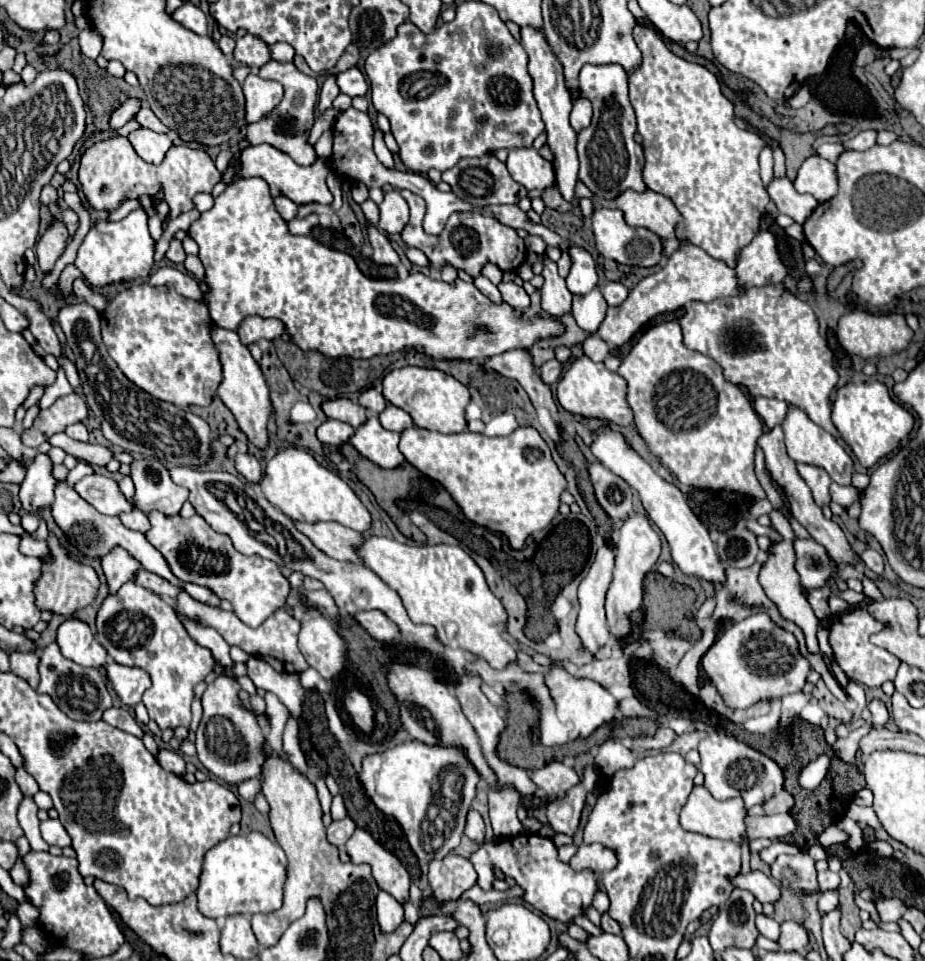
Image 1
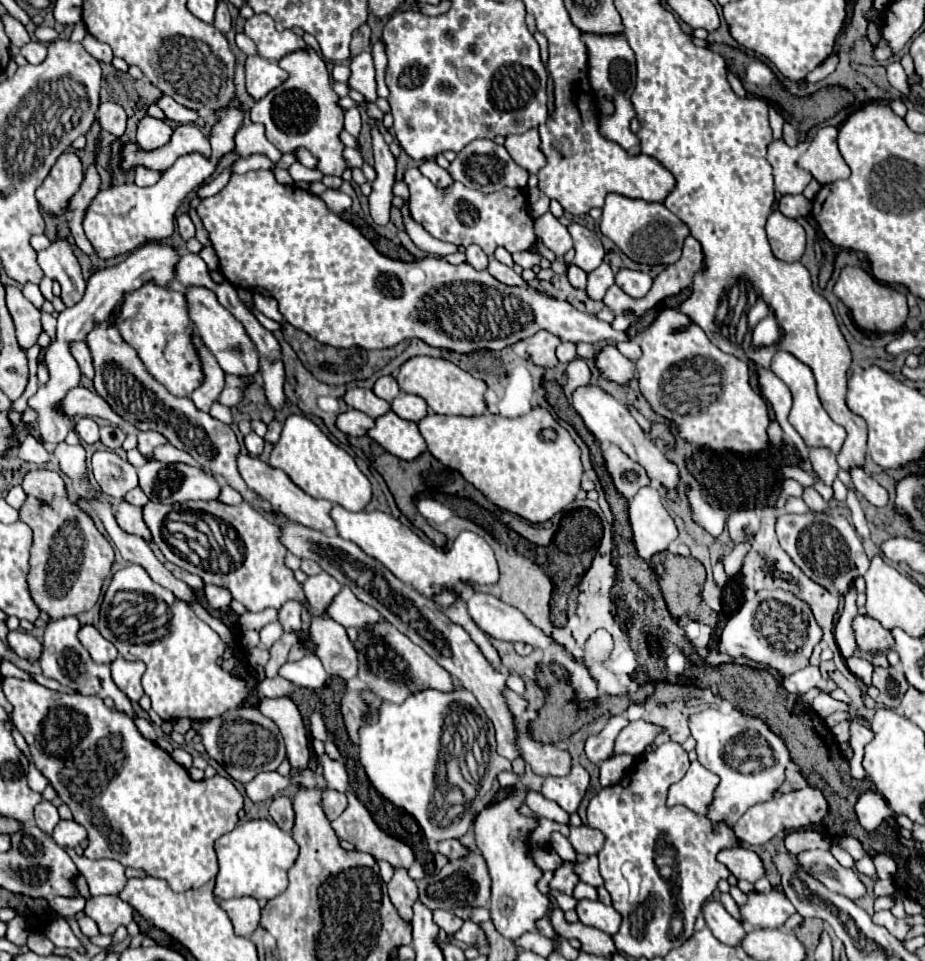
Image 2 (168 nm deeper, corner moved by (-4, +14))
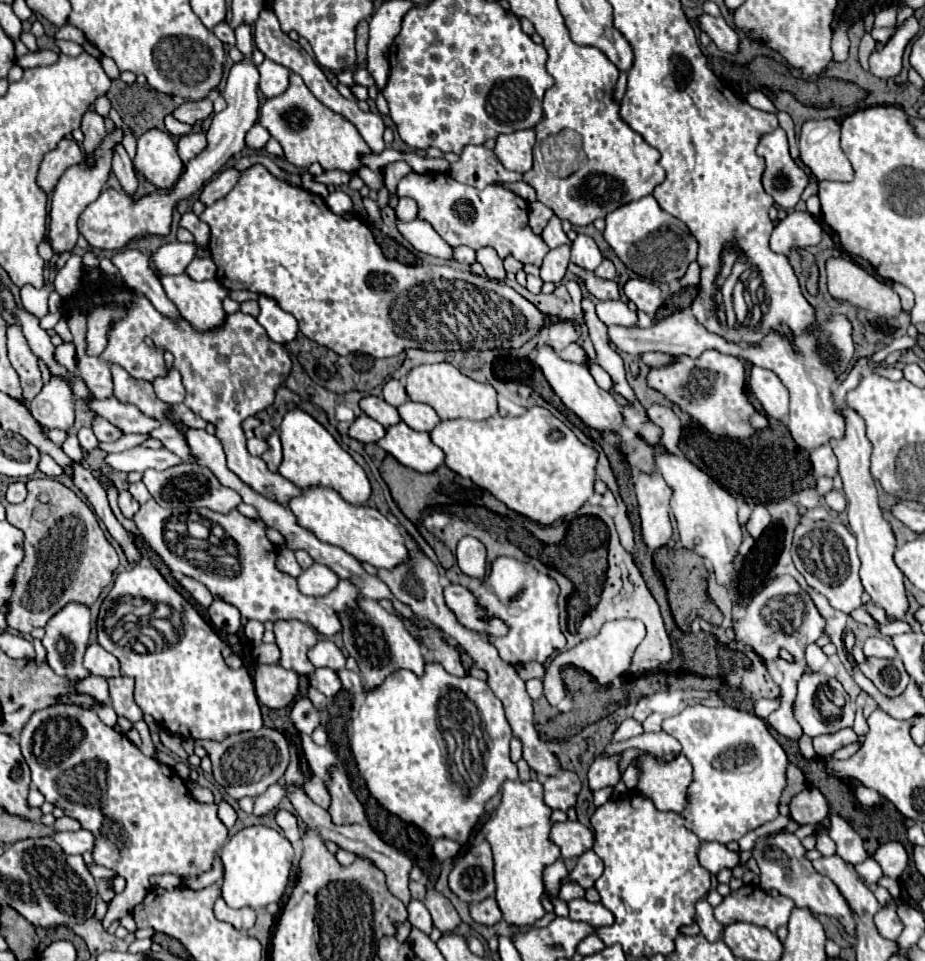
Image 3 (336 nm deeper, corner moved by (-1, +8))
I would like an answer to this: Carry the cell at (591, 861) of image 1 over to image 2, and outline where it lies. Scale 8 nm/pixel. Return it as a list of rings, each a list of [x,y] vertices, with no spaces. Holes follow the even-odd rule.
[[[585,824],[581,826],[569,826],[569,842],[571,846],[575,848],[577,854],[597,854],[605,842],[601,830],[595,830],[595,828],[589,828]]]

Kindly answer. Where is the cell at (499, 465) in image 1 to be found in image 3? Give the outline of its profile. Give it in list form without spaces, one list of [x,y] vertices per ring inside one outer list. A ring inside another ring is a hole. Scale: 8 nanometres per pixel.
[[[534,406],[526,410],[522,416],[492,416],[488,420],[444,420],[430,432],[430,440],[442,448],[446,460],[444,464],[464,476],[470,478],[476,486],[490,492],[510,510],[538,522],[538,524],[554,524],[556,520],[574,514],[592,494],[594,494],[594,466],[596,466],[596,452],[584,446],[574,432],[564,426],[558,418],[554,418],[546,408]]]

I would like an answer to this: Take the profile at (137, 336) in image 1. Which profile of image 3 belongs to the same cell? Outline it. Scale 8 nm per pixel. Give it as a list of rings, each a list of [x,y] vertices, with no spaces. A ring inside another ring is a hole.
[[[168,372],[166,376],[160,376],[158,380],[152,382],[152,386],[154,386],[156,396],[162,402],[168,402],[172,406],[184,402],[184,398],[186,398],[186,390],[182,386],[182,380],[180,380],[178,372]]]

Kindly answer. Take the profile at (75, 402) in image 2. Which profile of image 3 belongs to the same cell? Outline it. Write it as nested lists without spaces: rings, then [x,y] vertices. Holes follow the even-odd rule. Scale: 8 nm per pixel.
[[[116,398],[90,400],[88,408],[94,414],[110,420],[110,424],[114,424],[116,428],[122,428],[122,434],[148,434],[150,430],[154,430],[154,428],[158,428],[162,424],[160,420],[146,418],[132,404],[120,404]]]

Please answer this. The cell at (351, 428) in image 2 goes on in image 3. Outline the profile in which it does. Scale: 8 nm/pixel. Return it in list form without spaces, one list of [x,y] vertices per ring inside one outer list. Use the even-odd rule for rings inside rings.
[[[358,416],[350,430],[348,430],[350,438],[368,444],[368,442],[378,442],[384,436],[384,426],[380,426],[376,420],[372,420],[370,416]]]

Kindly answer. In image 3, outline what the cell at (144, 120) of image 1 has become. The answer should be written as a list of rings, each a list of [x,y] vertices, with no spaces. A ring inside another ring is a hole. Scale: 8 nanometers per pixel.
[[[200,100],[200,102],[184,102],[182,106],[178,106],[172,116],[184,124],[196,124],[198,120],[204,120],[212,114],[212,100]]]

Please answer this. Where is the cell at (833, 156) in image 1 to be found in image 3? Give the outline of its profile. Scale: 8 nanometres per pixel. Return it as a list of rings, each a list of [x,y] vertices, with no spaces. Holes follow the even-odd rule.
[[[776,128],[772,134],[764,134],[758,144],[758,154],[766,160],[766,170],[762,176],[764,190],[776,200],[778,206],[786,210],[794,208],[808,184],[808,176],[790,158],[786,132]]]

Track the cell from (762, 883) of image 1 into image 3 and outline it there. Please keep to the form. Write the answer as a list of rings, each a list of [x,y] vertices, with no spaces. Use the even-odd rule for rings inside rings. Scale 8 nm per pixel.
[[[702,842],[700,852],[698,852],[698,860],[712,874],[718,874],[722,868],[734,870],[736,866],[742,866],[740,856],[718,842]]]

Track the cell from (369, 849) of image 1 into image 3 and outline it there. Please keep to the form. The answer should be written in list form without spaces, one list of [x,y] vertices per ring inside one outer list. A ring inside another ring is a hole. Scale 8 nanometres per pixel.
[[[332,768],[330,776],[332,776],[332,784],[328,786],[330,796],[332,796],[330,816],[332,816],[334,824],[362,824],[364,808],[358,802],[358,798],[354,796],[348,776],[338,768]]]

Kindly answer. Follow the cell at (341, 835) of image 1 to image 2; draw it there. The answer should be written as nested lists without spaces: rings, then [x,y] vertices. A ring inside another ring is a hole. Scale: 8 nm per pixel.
[[[321,788],[321,804],[323,804],[323,812],[329,820],[337,818],[345,806],[347,806],[347,798],[345,794],[337,792],[337,790],[331,790],[331,788]]]

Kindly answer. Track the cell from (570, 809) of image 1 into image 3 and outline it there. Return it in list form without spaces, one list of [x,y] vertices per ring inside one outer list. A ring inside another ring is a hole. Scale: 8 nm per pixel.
[[[560,770],[558,776],[544,778],[544,802],[552,810],[566,812],[576,804],[576,798],[580,794],[580,778],[570,770]]]

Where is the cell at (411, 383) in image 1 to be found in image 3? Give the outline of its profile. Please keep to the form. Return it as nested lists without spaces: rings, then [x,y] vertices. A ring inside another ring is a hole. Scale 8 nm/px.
[[[422,364],[408,372],[406,378],[406,392],[408,398],[414,402],[430,404],[440,420],[452,420],[452,418],[470,418],[470,420],[486,420],[498,412],[496,404],[496,390],[490,384],[474,382],[472,378],[458,372],[452,364]]]

